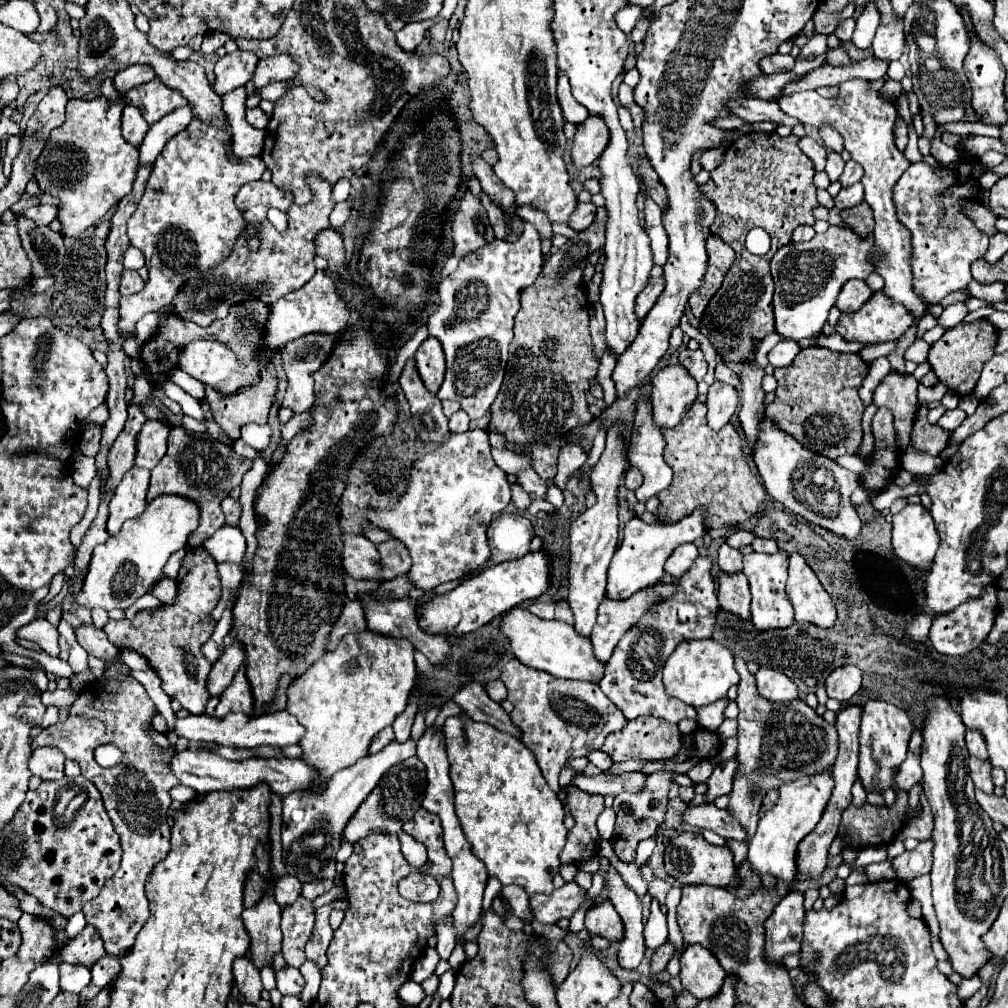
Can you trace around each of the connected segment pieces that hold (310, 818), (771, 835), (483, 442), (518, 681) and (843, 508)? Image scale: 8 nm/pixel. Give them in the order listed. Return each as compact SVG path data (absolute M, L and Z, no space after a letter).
M393 740L379 754L369 754L357 760L353 766L333 774L323 794L317 792L287 794L283 798L283 830L281 830L281 846L283 846L281 860L287 874L297 876L301 882L319 882L325 878L335 878L335 854L341 848L341 830L345 828L345 822L349 822L353 810L357 810L357 806L367 798L373 786L377 786L385 770L411 756L415 756L413 740L407 740L403 744Z
M831 770L801 776L801 778L797 778L797 780L779 788L777 804L773 806L773 810L769 810L759 820L757 832L749 842L749 862L751 862L753 872L757 876L773 874L773 876L785 878L785 880L795 878L797 846L821 820L825 804L831 798L831 790L833 790L833 772Z
M485 430L449 434L449 440L435 452L413 462L407 488L395 504L389 504L383 510L365 510L365 518L375 528L405 544L413 562L407 578L423 592L459 580L491 558L487 528L493 516L507 508L511 492L505 472L495 466L489 448Z
M515 658L501 668L499 680L507 686L507 700L513 702L513 724L523 730L523 744L537 756L543 778L549 788L559 792L559 772L571 758L587 756L591 750L599 750L607 734L621 730L627 718L621 710L605 698L601 688L593 682L561 680L547 672L529 668Z
M763 416L759 424L753 462L767 494L781 502L789 512L845 538L855 538L861 532L861 520L849 500L851 492L859 486L859 476L841 468L835 460L813 454L791 434L779 430L767 416Z

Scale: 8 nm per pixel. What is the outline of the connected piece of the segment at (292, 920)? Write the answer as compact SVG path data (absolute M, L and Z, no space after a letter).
M299 898L297 902L289 904L283 910L283 956L285 962L293 968L299 968L305 962L305 944L313 932L313 922L315 922L315 908L311 900Z

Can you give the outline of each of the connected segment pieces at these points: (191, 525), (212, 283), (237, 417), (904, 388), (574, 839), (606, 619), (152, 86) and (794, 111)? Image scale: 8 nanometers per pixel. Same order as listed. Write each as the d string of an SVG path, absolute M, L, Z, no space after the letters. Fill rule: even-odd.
M183 496L153 498L139 518L127 520L119 534L111 536L105 544L93 550L83 592L75 598L75 602L87 608L129 608L137 598L147 594L153 582L161 576L169 556L187 546L187 538L197 530L197 526L199 506L193 500Z
M307 174L307 186L311 188L313 200L297 206L293 204L289 214L289 224L285 232L277 232L269 220L249 224L243 234L237 236L237 242L231 250L231 256L221 260L217 266L203 272L199 278L189 278L177 292L177 296L171 300L173 314L181 320L195 322L199 326L209 326L213 320L225 318L225 302L229 306L245 302L245 300L261 300L267 306L283 298L285 294L299 290L303 284L307 284L315 274L315 236L323 230L323 226L331 228L329 214L333 210L331 192L333 186L323 180L319 174ZM257 236L261 240L261 246L257 252L251 252L247 248L247 240Z
M271 362L265 364L265 370L261 372L261 382L257 386L251 386L245 390L245 394L237 394L237 398L217 398L213 390L207 386L207 402L213 410L215 422L221 426L221 430L231 438L239 440L239 428L243 424L255 422L255 424L267 424L269 408L273 404L277 388L277 378Z
M889 372L873 392L873 402L877 406L889 408L895 416L899 450L905 450L913 428L913 412L917 406L917 386L919 382L909 374Z
M575 786L567 788L569 798L569 812L575 818L575 826L567 832L567 844L563 846L559 860L563 864L581 862L585 858L591 858L597 854L597 826L595 820L603 812L603 796L585 794L581 790L575 790Z
M649 586L621 602L605 598L599 606L597 624L591 632L595 660L605 664L621 640L621 634L625 634L625 630L629 630L629 626L633 626L633 622L637 622L637 618L653 606L653 602L661 602L661 598L667 598L669 594L673 594L673 586Z
M153 78L151 82L131 88L125 98L127 98L127 104L133 104L141 110L147 124L155 124L165 114L187 104L187 100L177 90L169 88L159 78Z
M843 82L837 98L821 98L817 92L801 92L793 94L789 98L779 100L779 108L797 118L801 124L809 124L819 128L821 124L833 126L845 140L845 150L849 150L851 158L859 162L865 170L865 176L861 178L861 184L865 188L865 202L875 212L875 232L873 232L873 252L869 256L877 256L877 268L875 272L883 276L885 280L885 294L889 294L893 300L905 304L905 308L913 310L915 318L921 318L925 312L925 304L913 294L911 288L911 266L909 266L909 232L905 232L905 226L897 224L891 194L897 178L909 168L909 160L903 156L903 152L895 146L893 136L893 124L897 110L893 104L879 98L879 92L869 88L869 82Z

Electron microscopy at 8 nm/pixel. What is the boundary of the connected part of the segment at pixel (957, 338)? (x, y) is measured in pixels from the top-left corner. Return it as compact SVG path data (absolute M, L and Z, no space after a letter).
M977 320L973 324L957 324L949 328L929 350L929 364L937 378L951 388L951 392L965 396L973 392L983 364L995 354L993 348L997 344L997 328L993 328L987 320Z

